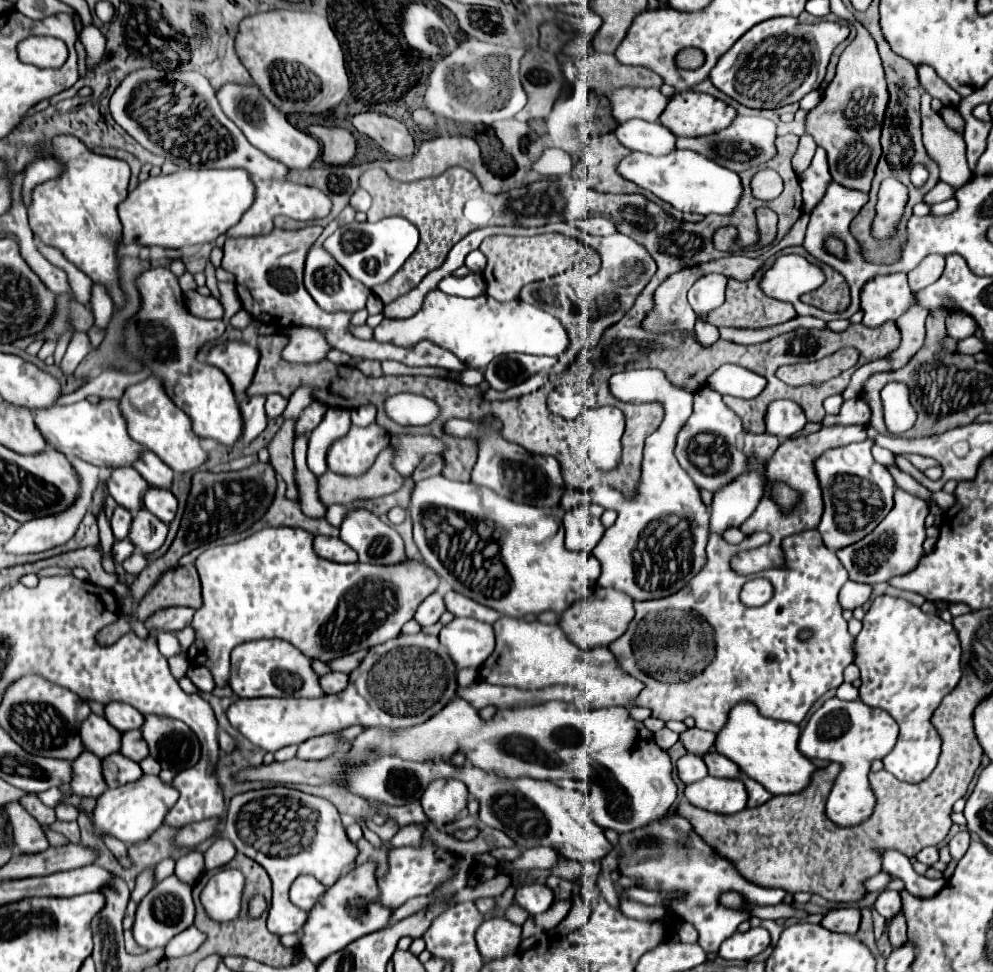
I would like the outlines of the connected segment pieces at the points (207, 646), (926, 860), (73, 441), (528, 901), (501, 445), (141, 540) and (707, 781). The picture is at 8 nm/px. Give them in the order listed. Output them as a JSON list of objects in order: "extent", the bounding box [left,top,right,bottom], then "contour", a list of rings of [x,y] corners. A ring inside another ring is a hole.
[{"extent":[188,528,440,686],"contour":[[[264,528],[240,542],[234,544],[226,544],[226,546],[214,546],[204,550],[198,558],[196,558],[196,570],[200,574],[200,582],[202,582],[202,608],[196,610],[194,620],[192,620],[192,628],[196,630],[196,640],[194,644],[188,648],[188,660],[190,664],[198,664],[198,666],[206,666],[210,668],[210,672],[214,674],[216,686],[226,686],[228,682],[228,674],[230,674],[230,652],[232,648],[236,648],[242,642],[250,642],[250,640],[262,640],[262,638],[278,638],[278,640],[286,640],[292,646],[296,646],[306,658],[320,658],[322,662],[330,662],[338,656],[346,656],[352,654],[356,650],[368,650],[376,644],[382,644],[390,638],[396,638],[400,628],[414,616],[418,604],[430,596],[432,592],[436,592],[436,588],[440,586],[440,576],[426,564],[426,562],[418,562],[412,558],[406,558],[404,564],[392,564],[392,566],[374,566],[374,564],[362,564],[362,562],[354,562],[354,564],[338,564],[338,562],[328,562],[324,558],[320,558],[314,548],[312,548],[312,540],[314,536],[302,528]]]},{"extent":[916,847,939,867],"contour":[[[926,847],[916,855],[916,858],[919,862],[930,867],[939,860],[938,849],[936,847]]]},{"extent":[34,400,144,468],"contour":[[[84,400],[70,406],[38,408],[38,412],[34,412],[34,422],[48,446],[66,454],[68,458],[78,456],[94,466],[106,466],[106,468],[132,466],[132,462],[144,450],[138,442],[134,442],[128,436],[126,420],[120,414],[118,400],[100,400],[98,404]]]},{"extent":[516,882,554,916],"contour":[[[542,882],[524,884],[524,886],[518,886],[518,888],[516,888],[516,902],[534,916],[534,914],[546,912],[546,910],[552,906],[554,894],[552,894],[552,890],[550,890],[546,884],[542,884]]]},{"extent":[444,416,564,506],"contour":[[[490,416],[476,424],[472,424],[470,420],[450,418],[444,422],[444,432],[450,436],[476,436],[478,438],[480,442],[478,462],[472,468],[472,478],[470,478],[474,484],[486,486],[514,502],[524,502],[530,506],[558,506],[564,492],[560,464],[552,456],[536,456],[528,452],[524,454],[518,452],[522,450],[518,444],[512,444],[498,434],[500,426],[502,424]]]},{"extent":[130,510,168,554],"contour":[[[138,510],[136,516],[132,518],[132,526],[130,526],[130,542],[140,548],[144,554],[150,554],[154,550],[158,550],[168,534],[168,526],[162,524],[162,520],[158,520],[154,514],[150,514],[148,510]]]},{"extent":[684,776,746,814],"contour":[[[706,776],[684,788],[684,796],[690,804],[718,814],[736,814],[746,808],[746,788],[742,780],[712,778]]]}]

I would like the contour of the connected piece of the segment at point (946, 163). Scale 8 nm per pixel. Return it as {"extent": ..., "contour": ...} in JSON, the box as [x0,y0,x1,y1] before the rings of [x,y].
{"extent":[922,94,972,188],"contour":[[[922,94],[922,134],[924,146],[930,158],[940,164],[940,180],[960,188],[964,186],[972,172],[966,162],[966,144],[964,138],[952,132],[942,116],[930,108],[930,94]]]}

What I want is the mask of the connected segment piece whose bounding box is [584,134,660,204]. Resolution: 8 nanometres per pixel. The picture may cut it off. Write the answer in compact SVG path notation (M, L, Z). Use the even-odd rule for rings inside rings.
M604 134L594 140L590 140L584 146L584 162L588 168L588 186L598 192L610 192L610 194L642 194L652 202L660 202L654 194L638 188L636 184L630 184L616 172L618 160L622 160L630 150L624 148L616 136Z

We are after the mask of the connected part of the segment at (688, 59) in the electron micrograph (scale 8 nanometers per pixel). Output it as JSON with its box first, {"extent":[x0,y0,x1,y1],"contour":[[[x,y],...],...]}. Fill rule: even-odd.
{"extent":[676,48,704,70],"contour":[[[686,48],[686,50],[682,50],[682,52],[676,56],[676,64],[678,64],[680,68],[694,70],[694,68],[698,68],[698,66],[704,64],[704,54],[702,54],[700,50],[696,50],[696,48]]]}

